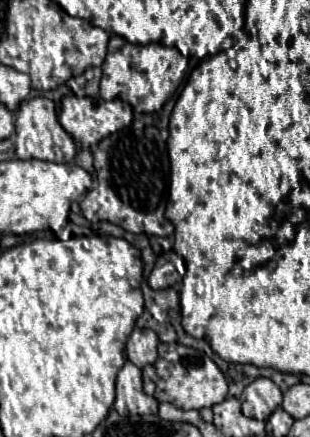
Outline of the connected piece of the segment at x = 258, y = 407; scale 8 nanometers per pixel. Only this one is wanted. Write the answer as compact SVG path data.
M256 378L242 392L244 414L256 420L268 420L268 416L280 406L282 392L270 378Z

